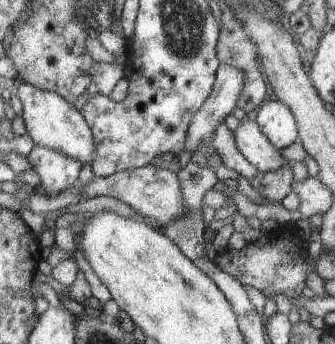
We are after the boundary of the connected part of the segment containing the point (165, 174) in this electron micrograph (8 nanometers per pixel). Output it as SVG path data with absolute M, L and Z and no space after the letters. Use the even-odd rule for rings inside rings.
M147 165L118 172L117 174L100 177L95 175L87 184L80 185L76 182L74 186L81 189L81 198L91 199L97 196L114 197L133 208L139 215L149 216L163 227L166 227L172 220L177 220L185 214L183 193L181 183L177 174L157 167Z

